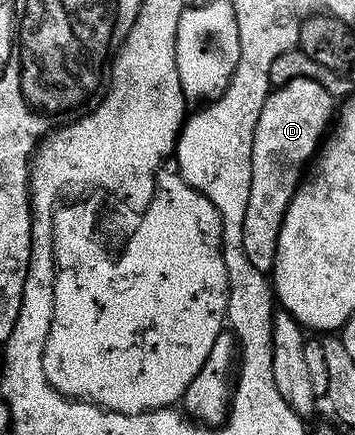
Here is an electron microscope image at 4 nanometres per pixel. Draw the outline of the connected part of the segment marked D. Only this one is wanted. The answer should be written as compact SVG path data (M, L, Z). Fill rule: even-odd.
M296 78L287 84L270 89L269 95L266 96L263 104L263 112L259 112L259 124L255 124L255 140L251 144L251 192L247 196L247 212L243 212L243 250L247 252L247 260L251 264L251 268L262 276L268 275L272 271L277 249L279 248L279 232L283 228L283 220L287 216L287 208L291 204L298 186L303 181L303 175L306 173L307 167L314 161L315 155L318 153L319 147L322 145L331 123L334 121L335 106L333 110L333 103L335 103L334 94L326 83L317 82L314 78Z

